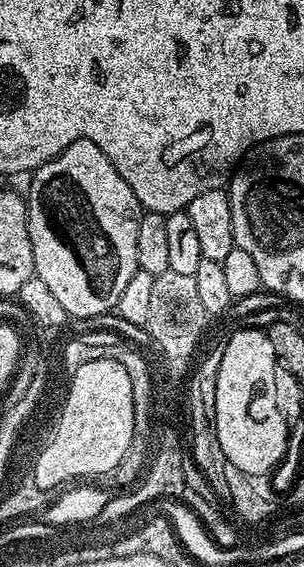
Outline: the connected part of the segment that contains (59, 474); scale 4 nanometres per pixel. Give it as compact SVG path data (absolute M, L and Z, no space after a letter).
M95 358L77 367L69 378L71 386L67 389L63 410L55 421L55 430L47 446L33 461L45 488L59 487L63 485L62 481L71 483L75 481L74 477L87 477L90 473L104 475L113 472L129 448L137 422L136 386L131 383L119 360Z

